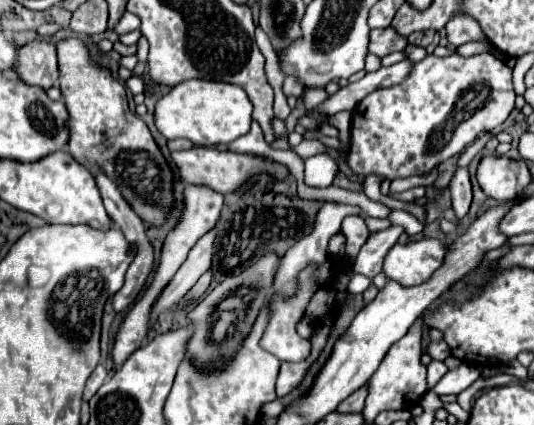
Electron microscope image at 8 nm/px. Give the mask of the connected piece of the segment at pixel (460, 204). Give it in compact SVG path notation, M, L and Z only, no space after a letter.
M458 167L450 179L450 193L452 193L452 209L458 217L464 217L472 203L472 183L468 167Z

